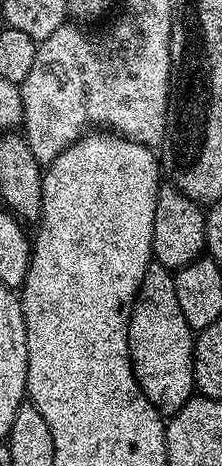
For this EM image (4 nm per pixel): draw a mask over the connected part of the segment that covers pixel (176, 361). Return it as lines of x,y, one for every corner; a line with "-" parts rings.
158,263
148,265
143,286
130,310
129,351
137,383
141,391
145,391
145,399
160,413
176,413
193,396
196,387
193,375
195,333
189,323
185,323
185,315
181,315
174,272

